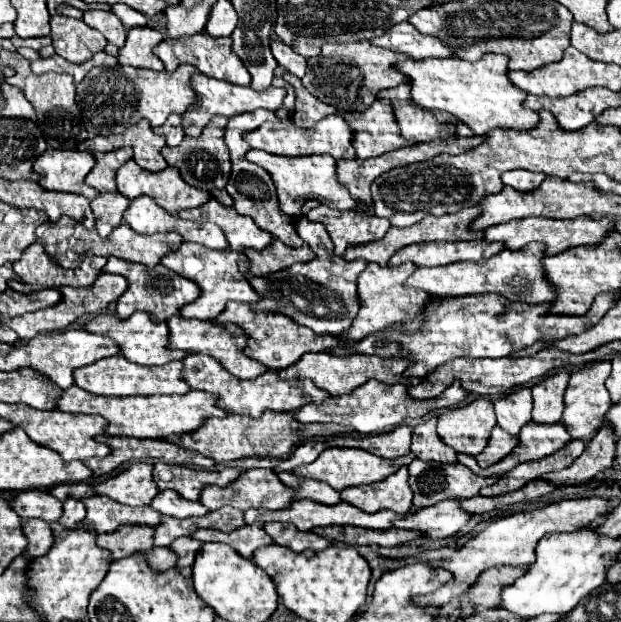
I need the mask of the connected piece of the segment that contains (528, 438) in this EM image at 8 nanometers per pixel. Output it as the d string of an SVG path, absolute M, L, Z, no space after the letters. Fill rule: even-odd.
M532 421L518 435L520 443L510 453L510 457L504 457L498 465L492 465L488 469L478 467L472 457L466 457L466 467L470 471L474 471L476 475L482 475L482 477L504 475L522 461L536 461L536 459L542 459L542 457L548 457L548 455L560 451L562 447L566 447L570 443L570 439L572 437L570 437L570 433L566 433L566 427L562 423L558 423L558 425L538 425L538 423Z

